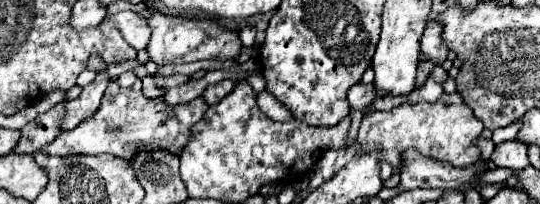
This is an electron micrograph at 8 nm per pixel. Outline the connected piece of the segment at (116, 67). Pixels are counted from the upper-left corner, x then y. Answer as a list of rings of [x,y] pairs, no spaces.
[[[136,59],[128,60],[122,63],[111,63],[108,65],[105,71],[108,73],[108,75],[110,75],[111,78],[116,78],[122,73],[134,71],[138,66],[140,66],[140,64]]]

